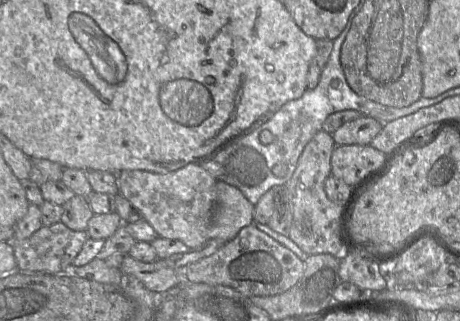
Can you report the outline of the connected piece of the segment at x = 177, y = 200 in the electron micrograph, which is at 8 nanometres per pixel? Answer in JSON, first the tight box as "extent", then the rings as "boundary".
{"extent":[116,163,216,249],"boundary":[[[189,163],[170,173],[125,170],[116,174],[118,194],[142,214],[158,237],[179,240],[190,249],[207,240],[207,229],[216,206],[216,182],[199,163]]]}

